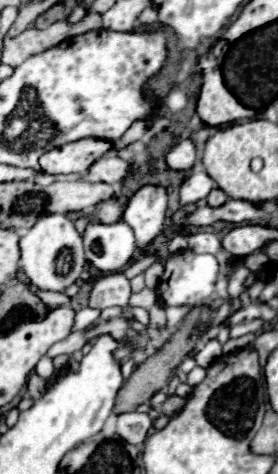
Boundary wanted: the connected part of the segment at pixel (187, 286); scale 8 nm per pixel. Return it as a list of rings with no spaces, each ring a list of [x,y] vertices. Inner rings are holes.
[[[184,250],[180,254],[170,254],[164,260],[164,276],[162,280],[168,284],[164,286],[164,292],[158,288],[158,298],[162,306],[182,306],[182,305],[208,305],[214,297],[214,286],[216,286],[216,276],[218,276],[218,260],[212,254],[196,254],[192,250]],[[172,272],[180,276],[180,280],[172,280]]]

